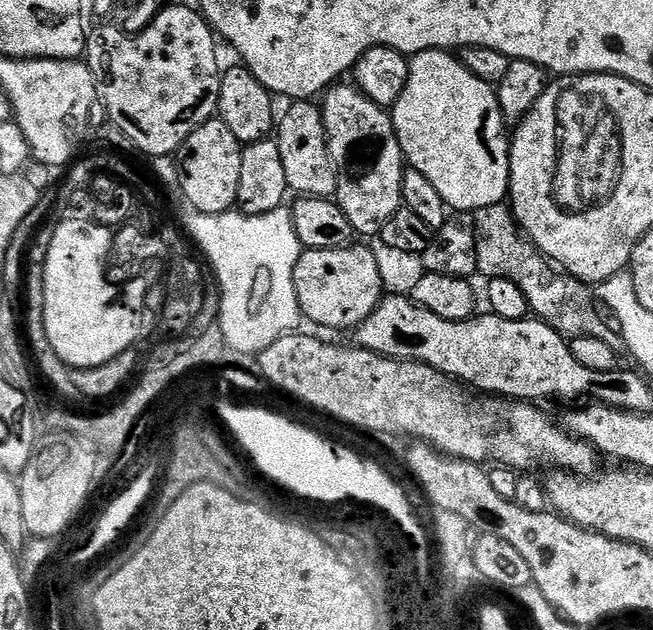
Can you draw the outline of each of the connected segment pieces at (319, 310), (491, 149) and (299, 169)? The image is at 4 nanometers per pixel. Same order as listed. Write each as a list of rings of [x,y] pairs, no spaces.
[[[359,243],[346,248],[309,248],[301,251],[298,266],[294,266],[294,286],[305,321],[313,320],[320,328],[355,330],[380,305],[385,291],[382,274],[378,274],[378,258],[371,247],[363,248]]]
[[[435,48],[415,53],[408,62],[406,90],[390,111],[407,167],[423,174],[449,209],[474,214],[480,208],[505,203],[510,140],[506,132],[504,136],[506,125],[496,88],[474,78],[451,51]]]
[[[297,100],[289,103],[288,109],[282,112],[278,120],[278,127],[274,132],[274,139],[278,150],[282,154],[282,166],[286,169],[286,182],[293,193],[305,196],[322,196],[325,198],[335,197],[336,194],[336,167],[328,153],[328,139],[324,129],[324,114],[315,103],[307,100]]]

